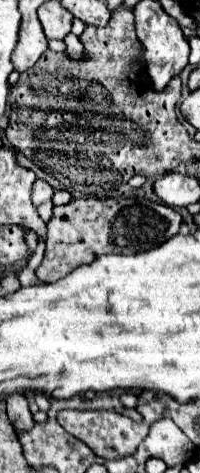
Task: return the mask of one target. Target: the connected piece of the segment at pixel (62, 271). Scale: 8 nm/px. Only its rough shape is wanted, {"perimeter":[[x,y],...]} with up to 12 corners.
{"perimeter":[[142,197],[54,207],[36,269],[54,283],[108,253],[172,239],[182,217]]}

